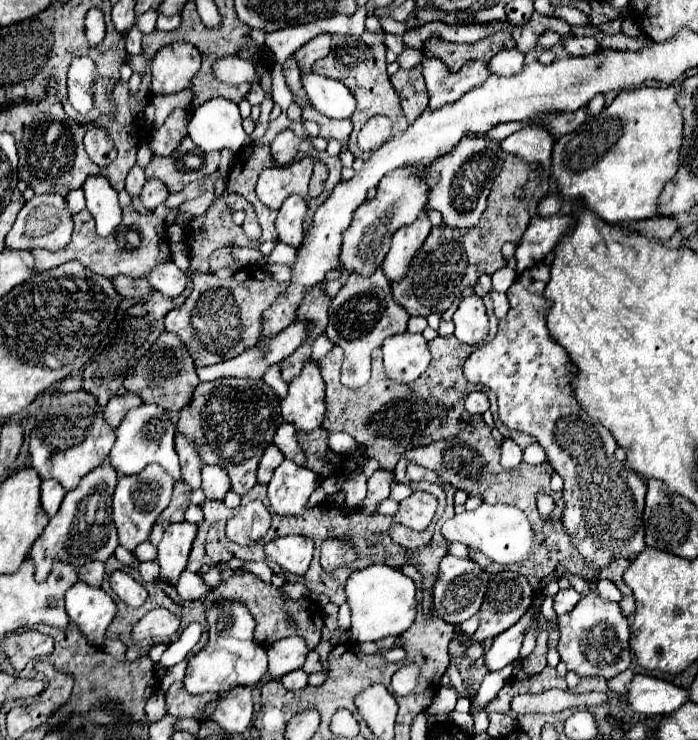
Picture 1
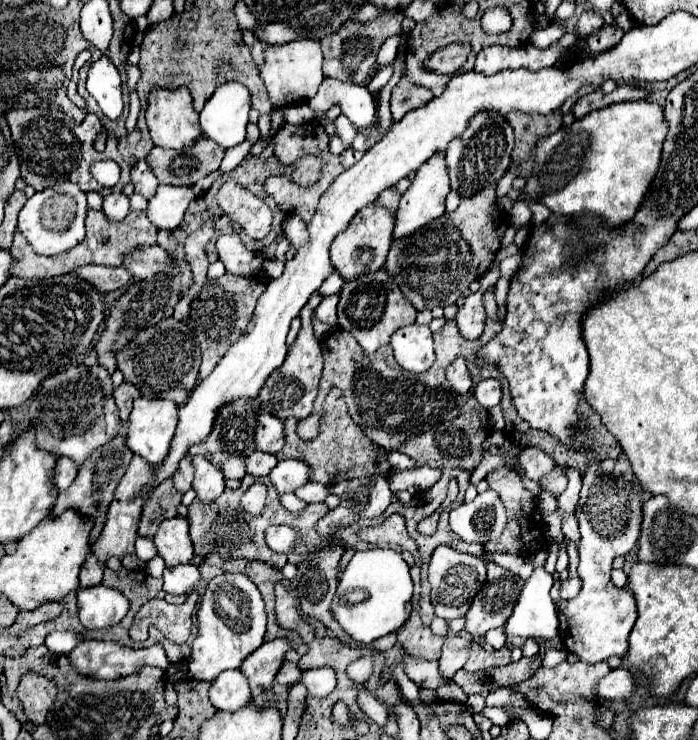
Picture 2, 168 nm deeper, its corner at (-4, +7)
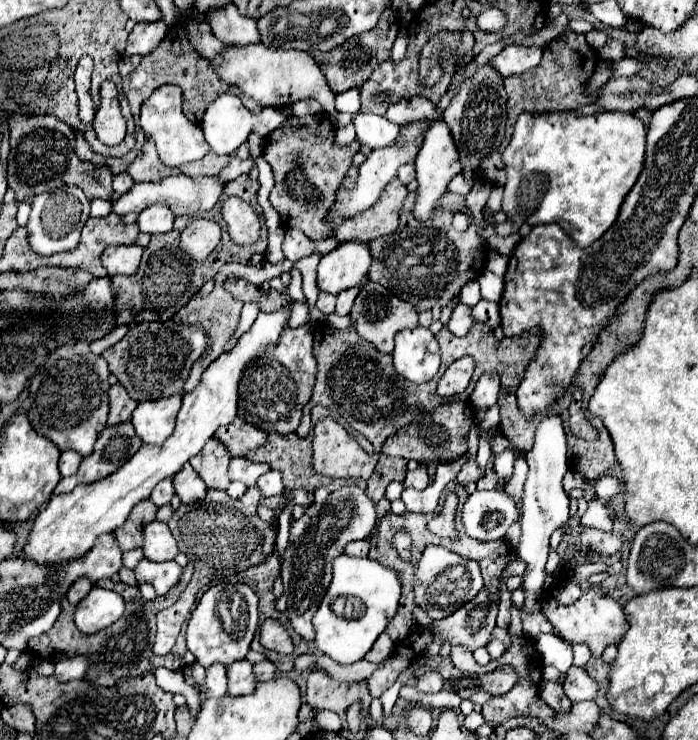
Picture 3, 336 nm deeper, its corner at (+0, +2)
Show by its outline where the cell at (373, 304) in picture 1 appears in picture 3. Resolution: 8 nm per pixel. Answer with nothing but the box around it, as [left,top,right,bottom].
[349,281,417,353]

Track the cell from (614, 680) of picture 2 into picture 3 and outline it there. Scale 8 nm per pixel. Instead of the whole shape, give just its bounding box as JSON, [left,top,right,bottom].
[563,665,599,701]

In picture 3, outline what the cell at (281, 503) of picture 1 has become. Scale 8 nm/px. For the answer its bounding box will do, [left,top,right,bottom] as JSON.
[257,471,285,497]

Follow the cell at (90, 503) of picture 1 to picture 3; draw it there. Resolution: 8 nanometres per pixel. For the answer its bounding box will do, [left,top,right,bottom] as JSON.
[55,421,141,495]

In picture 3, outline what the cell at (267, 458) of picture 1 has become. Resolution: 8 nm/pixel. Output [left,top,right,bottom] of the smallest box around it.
[229,457,271,487]

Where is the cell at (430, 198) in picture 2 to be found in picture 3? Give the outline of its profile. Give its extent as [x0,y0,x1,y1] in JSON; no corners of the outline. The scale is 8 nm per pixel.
[411,121,457,221]

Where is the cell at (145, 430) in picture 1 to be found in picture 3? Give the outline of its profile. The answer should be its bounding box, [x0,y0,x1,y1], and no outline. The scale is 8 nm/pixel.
[131,395,181,445]

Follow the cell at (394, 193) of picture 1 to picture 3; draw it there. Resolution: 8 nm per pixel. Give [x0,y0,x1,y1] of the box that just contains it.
[317,241,373,293]

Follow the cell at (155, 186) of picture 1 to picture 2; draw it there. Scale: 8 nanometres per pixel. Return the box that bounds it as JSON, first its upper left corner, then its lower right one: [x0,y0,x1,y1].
[131,160,159,198]

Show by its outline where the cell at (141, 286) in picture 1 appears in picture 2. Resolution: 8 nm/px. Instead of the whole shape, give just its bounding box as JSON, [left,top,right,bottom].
[71,264,133,292]

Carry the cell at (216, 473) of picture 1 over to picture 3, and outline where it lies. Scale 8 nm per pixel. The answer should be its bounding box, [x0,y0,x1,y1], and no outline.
[173,463,207,503]

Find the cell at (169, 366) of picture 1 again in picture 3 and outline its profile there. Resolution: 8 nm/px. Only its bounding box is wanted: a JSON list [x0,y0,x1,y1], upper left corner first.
[101,319,207,401]

